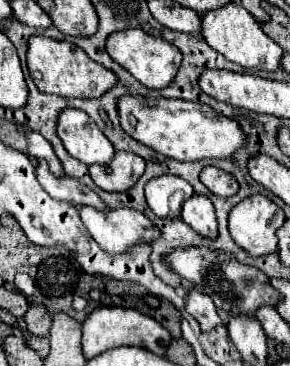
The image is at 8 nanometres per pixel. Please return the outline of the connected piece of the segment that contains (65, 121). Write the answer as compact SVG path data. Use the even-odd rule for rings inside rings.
M64 108L58 114L58 126L56 132L68 150L70 156L90 164L106 164L114 156L114 146L110 140L94 126L92 118L76 108Z

